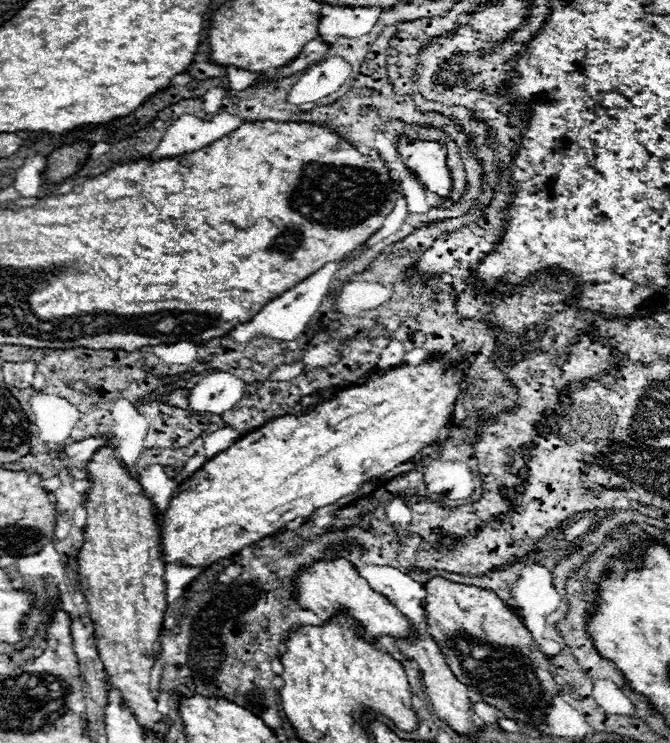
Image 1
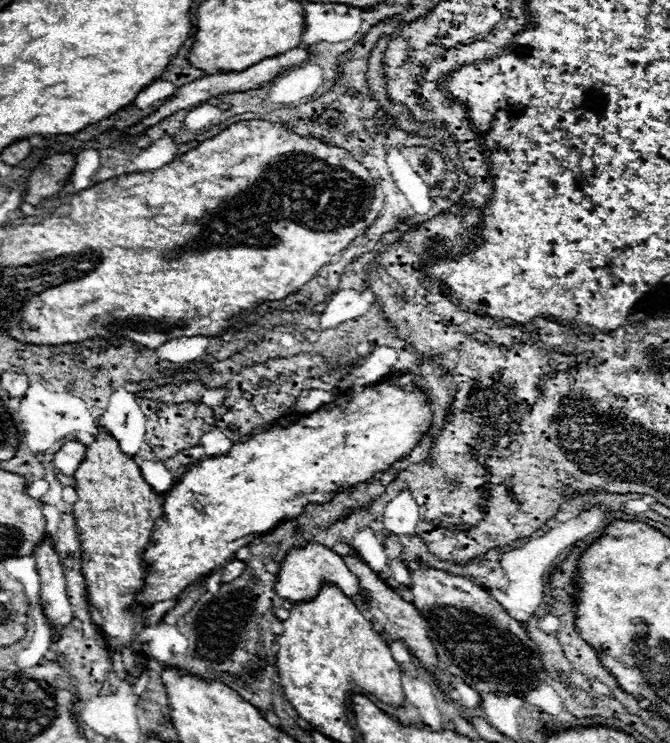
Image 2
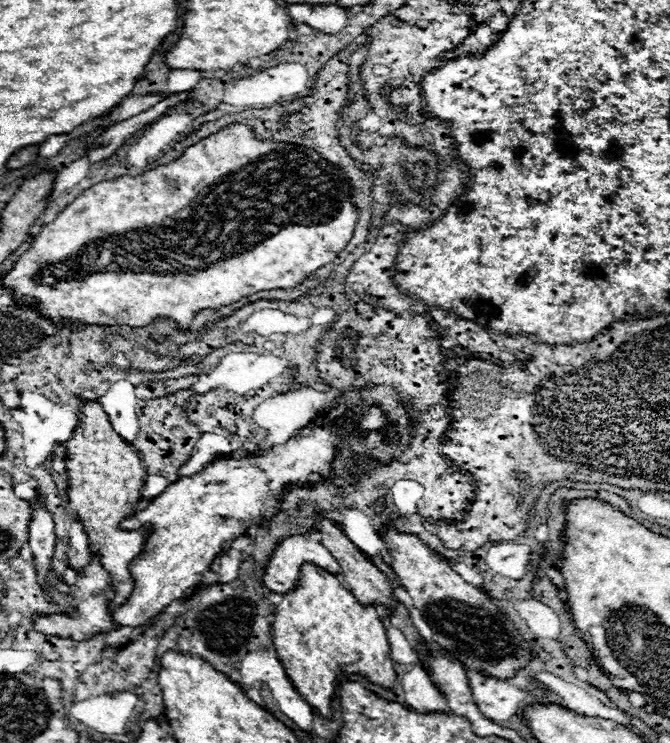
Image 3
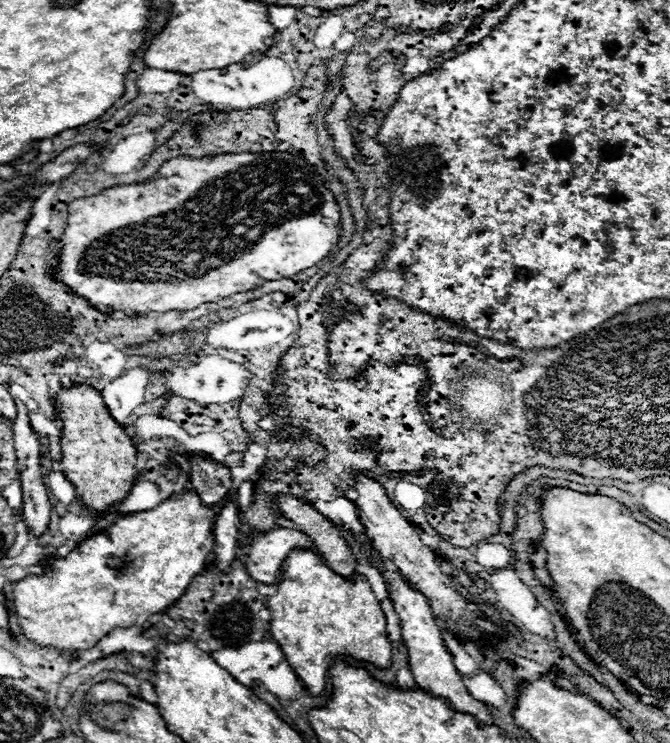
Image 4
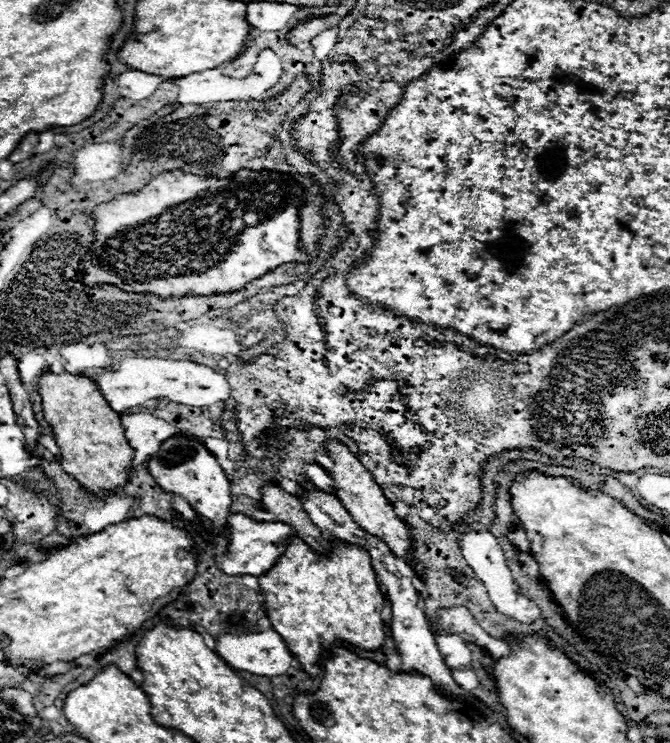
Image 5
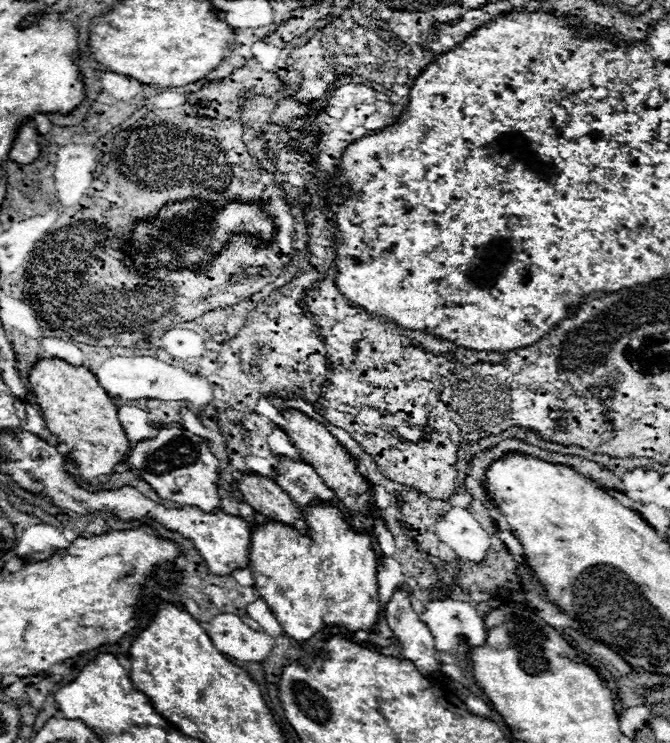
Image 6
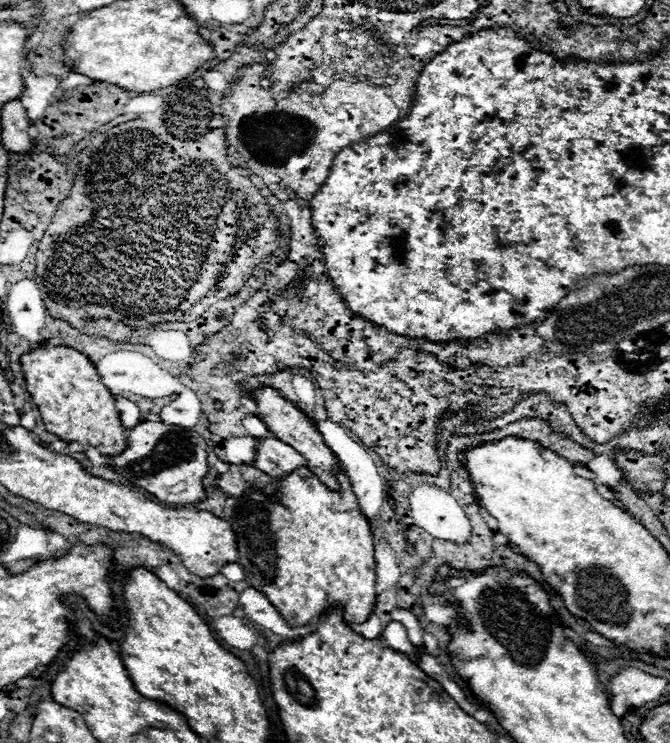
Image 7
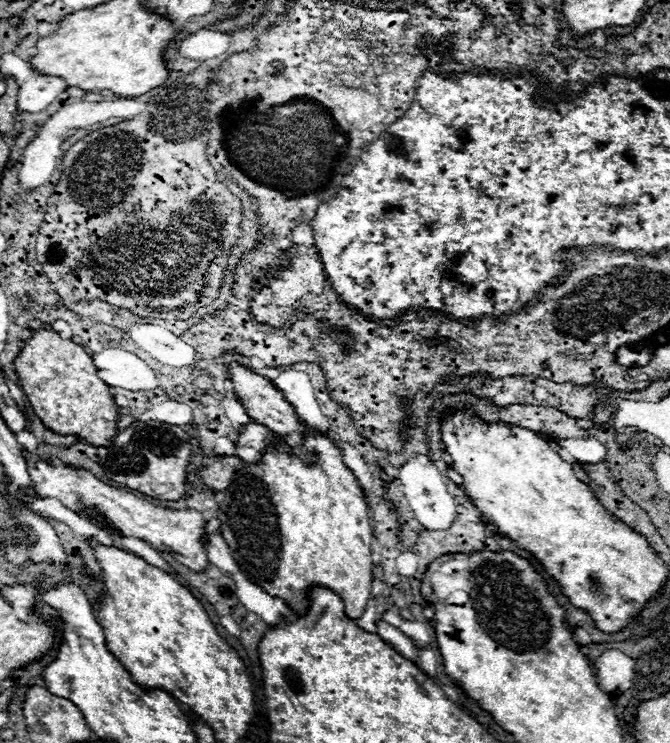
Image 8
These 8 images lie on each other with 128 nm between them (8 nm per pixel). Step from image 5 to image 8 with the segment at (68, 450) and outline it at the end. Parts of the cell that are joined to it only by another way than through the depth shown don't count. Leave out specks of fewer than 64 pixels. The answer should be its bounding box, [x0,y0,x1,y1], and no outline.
[14,328,118,446]

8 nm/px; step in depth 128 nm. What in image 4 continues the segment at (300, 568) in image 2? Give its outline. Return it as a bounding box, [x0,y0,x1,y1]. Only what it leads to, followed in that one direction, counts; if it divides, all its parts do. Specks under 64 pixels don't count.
[244,528,318,584]

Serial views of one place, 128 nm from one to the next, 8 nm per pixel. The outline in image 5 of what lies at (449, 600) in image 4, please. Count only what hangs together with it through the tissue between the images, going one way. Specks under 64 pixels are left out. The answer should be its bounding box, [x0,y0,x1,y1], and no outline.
[326,438,412,562]

